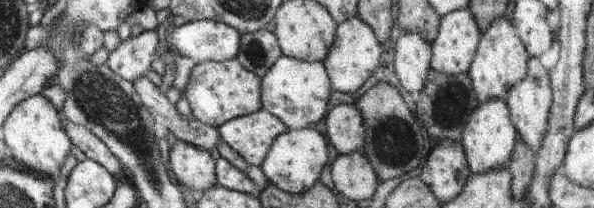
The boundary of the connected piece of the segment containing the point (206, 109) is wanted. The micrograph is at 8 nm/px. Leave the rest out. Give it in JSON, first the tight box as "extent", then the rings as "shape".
{"extent":[183,61,262,127],"shape":[[[237,61],[201,62],[193,67],[183,91],[195,118],[205,125],[221,127],[236,117],[251,115],[262,108],[261,81]]]}

